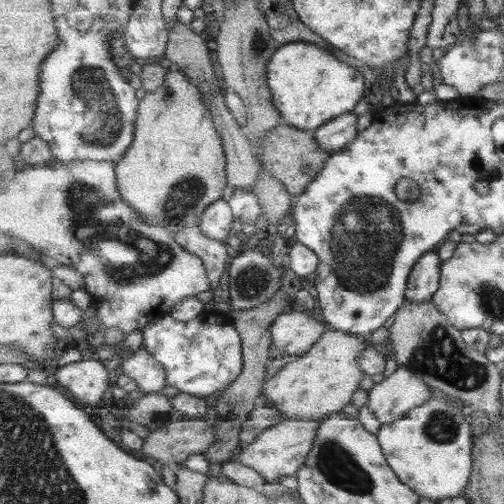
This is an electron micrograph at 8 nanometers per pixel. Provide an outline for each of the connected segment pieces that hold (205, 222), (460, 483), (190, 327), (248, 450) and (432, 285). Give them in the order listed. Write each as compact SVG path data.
M223 199L216 200L208 206L201 218L201 232L209 239L225 242L233 233L235 220L231 205Z
M437 396L412 408L399 420L381 424L377 433L389 466L418 495L432 501L461 497L471 482L474 436L461 407Z
M209 312L198 320L182 322L165 313L146 324L143 332L144 347L163 364L168 384L181 393L214 399L244 370L242 338L230 317L223 319Z
M284 419L277 426L262 432L253 444L244 445L238 454L239 462L254 468L268 483L278 483L283 476L296 476L298 470L307 462L312 445L316 441L320 422Z
M437 249L425 253L410 274L406 300L412 303L431 301L433 294L439 290L441 271L442 261Z

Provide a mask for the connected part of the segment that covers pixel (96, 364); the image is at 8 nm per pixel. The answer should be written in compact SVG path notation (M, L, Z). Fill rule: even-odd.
M88 357L58 368L55 377L57 383L69 389L77 400L91 406L97 406L111 386L104 362Z

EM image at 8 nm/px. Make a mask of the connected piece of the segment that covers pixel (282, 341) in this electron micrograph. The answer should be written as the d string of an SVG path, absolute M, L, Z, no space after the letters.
M286 310L272 326L274 352L277 356L304 355L330 329L321 319L311 314Z

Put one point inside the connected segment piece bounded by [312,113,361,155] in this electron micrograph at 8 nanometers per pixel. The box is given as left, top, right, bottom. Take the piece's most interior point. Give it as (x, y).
(335, 135)

